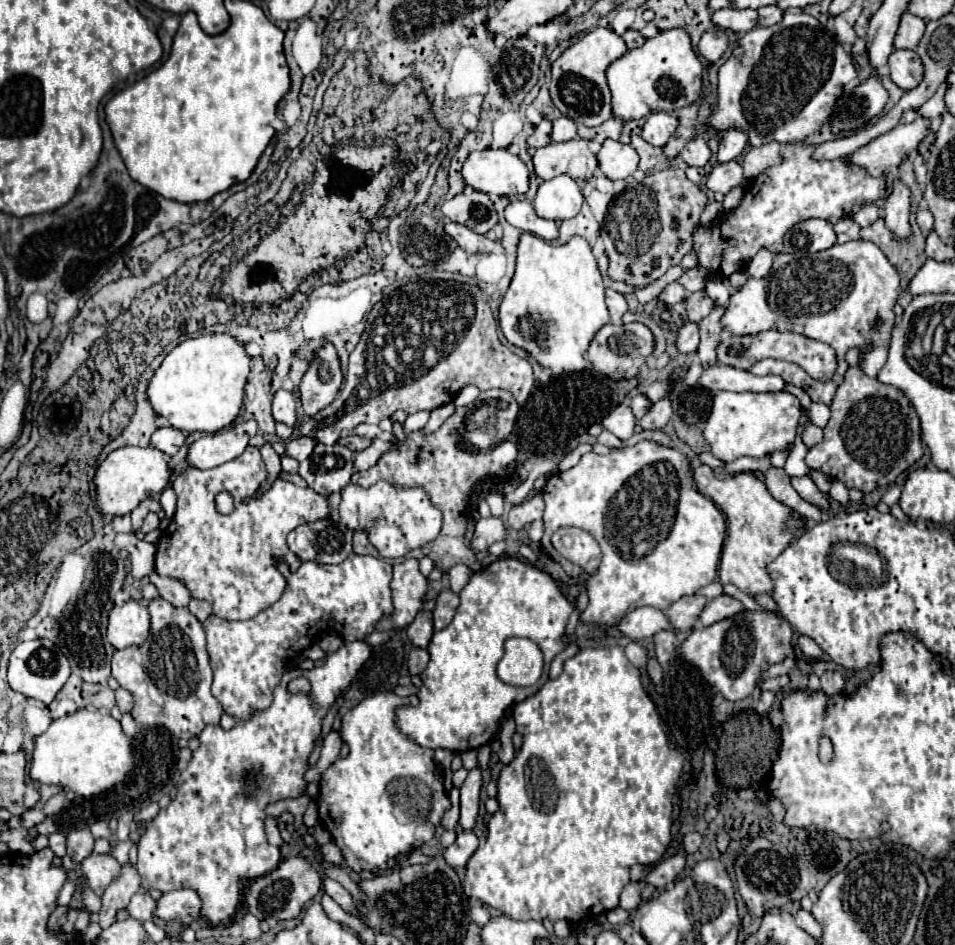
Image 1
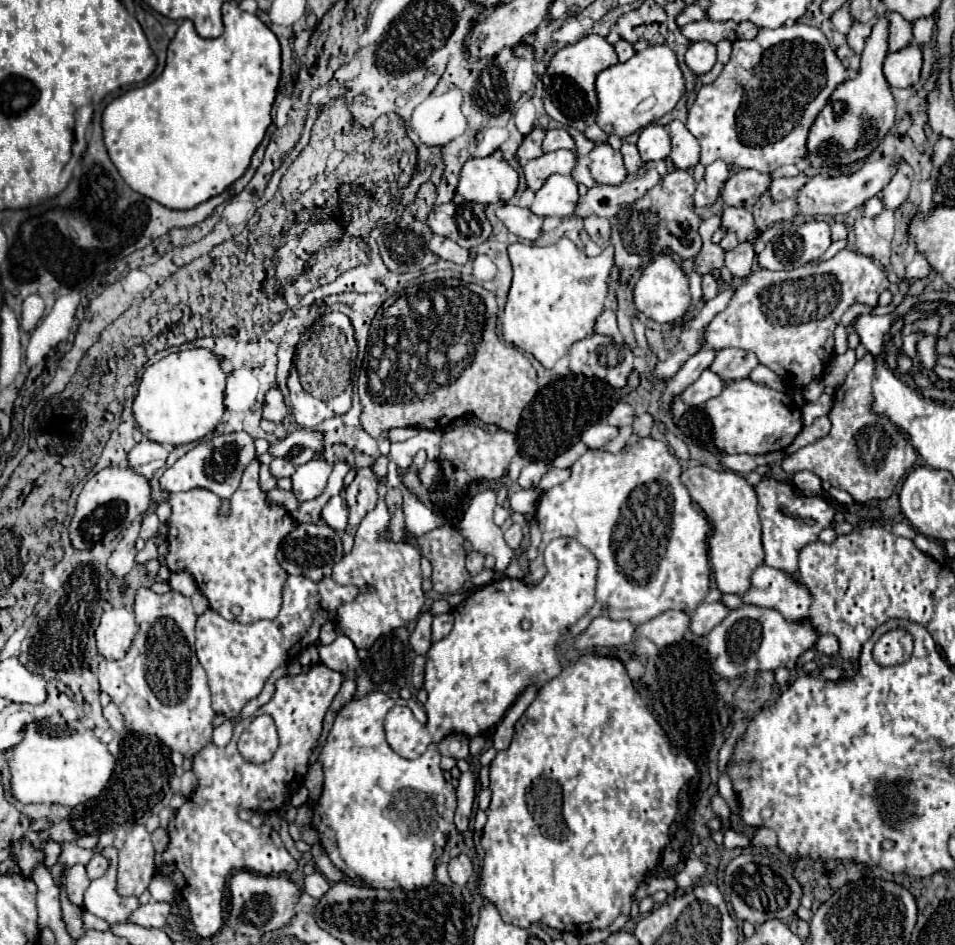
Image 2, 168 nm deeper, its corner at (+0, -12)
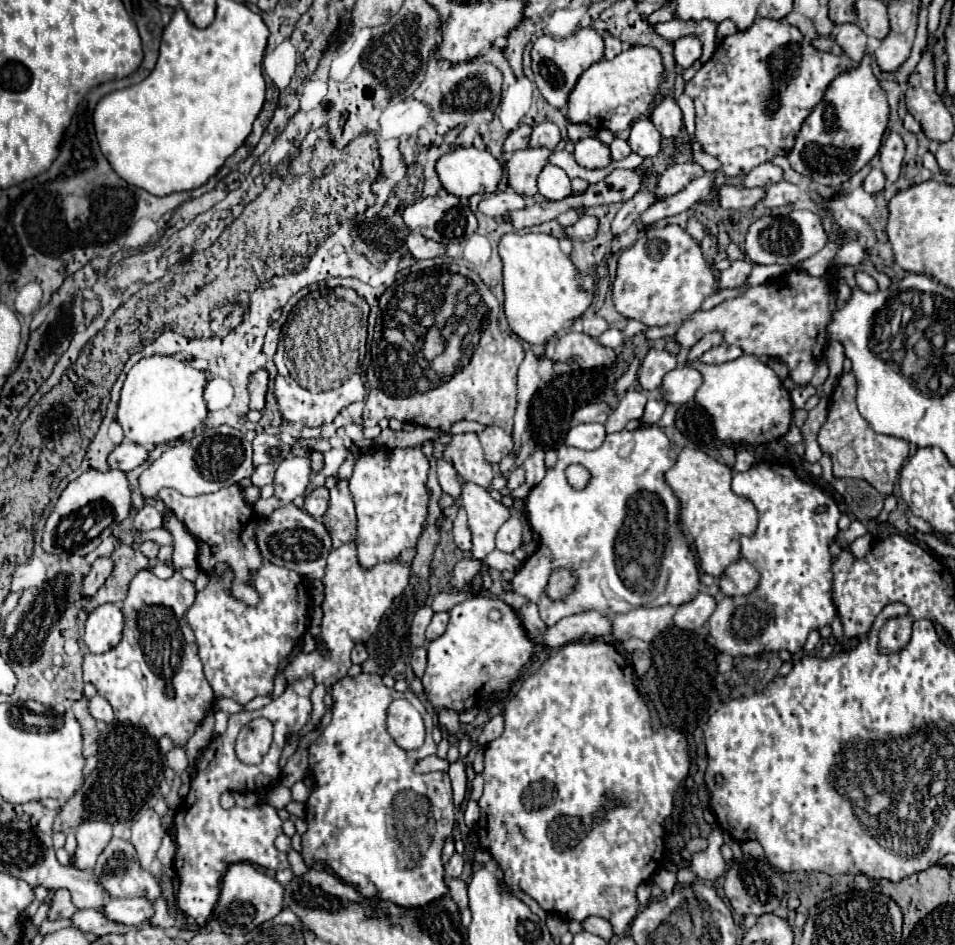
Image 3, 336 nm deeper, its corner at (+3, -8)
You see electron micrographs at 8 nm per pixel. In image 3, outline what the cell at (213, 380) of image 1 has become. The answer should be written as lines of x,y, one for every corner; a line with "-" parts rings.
152,355
140,359
128,373
116,419
124,429
124,435
138,445
168,443
184,433
192,433
208,415
204,401
206,375
194,369
188,361
174,355

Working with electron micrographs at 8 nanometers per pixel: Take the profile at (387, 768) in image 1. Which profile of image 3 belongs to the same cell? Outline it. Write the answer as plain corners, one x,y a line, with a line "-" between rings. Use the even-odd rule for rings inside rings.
358,675
344,677
332,689
332,719
318,735
318,739
310,745
310,773
314,775
314,789
306,801
306,823
308,831
302,837
302,857
306,865
314,865
314,861
322,859
330,865
330,869
346,883
354,885
362,895
374,897
378,895
378,887
368,877
366,867
366,849
388,849
386,861
382,861
384,877
388,883
394,883
394,901
402,907
420,907
448,893
444,883
444,867
442,867
442,847
452,837
454,829
454,805
452,805
452,789
450,777
442,771
432,773
416,773
414,767
420,759
428,755
436,755
436,743
432,741
434,719
428,713
426,705
412,693
398,693
396,689
388,689
378,675
-
404,697
414,703
414,707
422,713
426,725
426,741
416,751
400,749
394,739
386,731
386,709
392,699

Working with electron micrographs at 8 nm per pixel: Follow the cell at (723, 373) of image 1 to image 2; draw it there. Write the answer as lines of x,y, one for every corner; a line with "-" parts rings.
705,369
701,373
701,377
679,395
679,399
683,403
687,403
689,407
697,407
697,405
703,405
705,401
709,401
711,397
717,397
717,393
721,393
723,387
725,387
725,381
721,377
717,377
713,371

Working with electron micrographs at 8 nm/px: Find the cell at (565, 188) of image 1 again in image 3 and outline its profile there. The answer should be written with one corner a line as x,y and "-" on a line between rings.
548,163
548,165
542,169
542,173
538,175
538,191
540,191
548,201
562,201
562,199
566,199
568,195
572,195
568,175
566,175
560,167
556,167
556,165
552,165
552,163

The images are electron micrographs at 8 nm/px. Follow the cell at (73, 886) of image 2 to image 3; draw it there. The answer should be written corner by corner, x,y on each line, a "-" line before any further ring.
58,889
52,897
52,907
48,911
48,919
62,919
62,917
72,917
76,913
76,907
70,899
68,889

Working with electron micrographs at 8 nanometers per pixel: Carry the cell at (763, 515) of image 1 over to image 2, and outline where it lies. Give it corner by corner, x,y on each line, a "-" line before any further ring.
693,465
681,473
681,483
687,487
691,499
701,507
711,523
709,535
709,559
711,571
721,593
741,595
749,589
749,577
757,565
763,563
761,523
757,515
755,489
745,477
733,471
715,471
707,465

